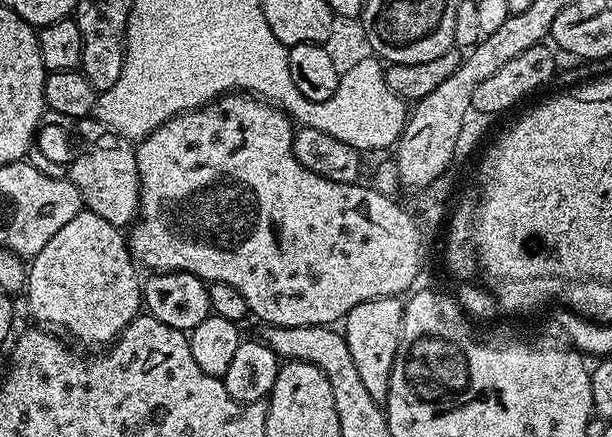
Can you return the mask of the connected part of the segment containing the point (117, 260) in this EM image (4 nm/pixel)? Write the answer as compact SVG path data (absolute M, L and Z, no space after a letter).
M84 209L79 215L72 217L72 221L64 225L64 229L59 229L52 236L52 241L48 241L44 249L40 249L40 253L29 260L24 296L26 295L26 303L30 306L30 315L34 318L31 320L43 328L61 333L79 348L105 348L140 314L143 306L142 283L140 275L138 279L137 270L139 268L130 253L127 236L119 228L104 221L104 217L96 217L96 213Z

